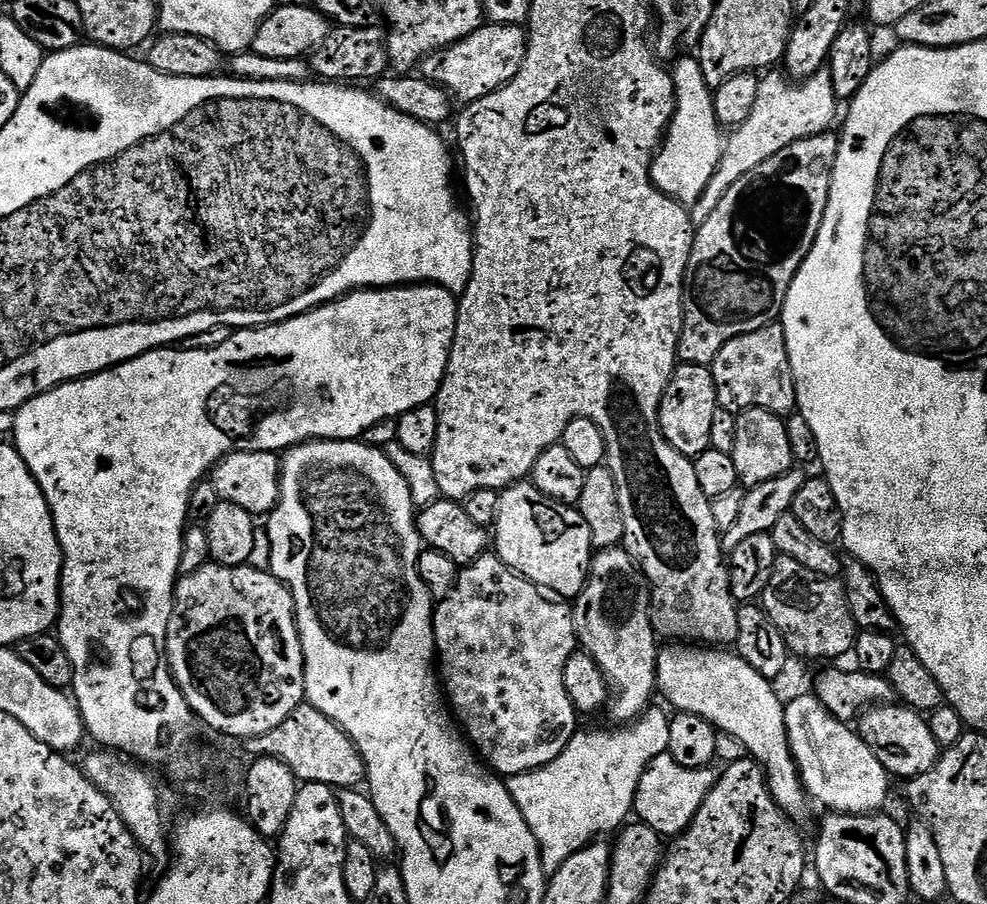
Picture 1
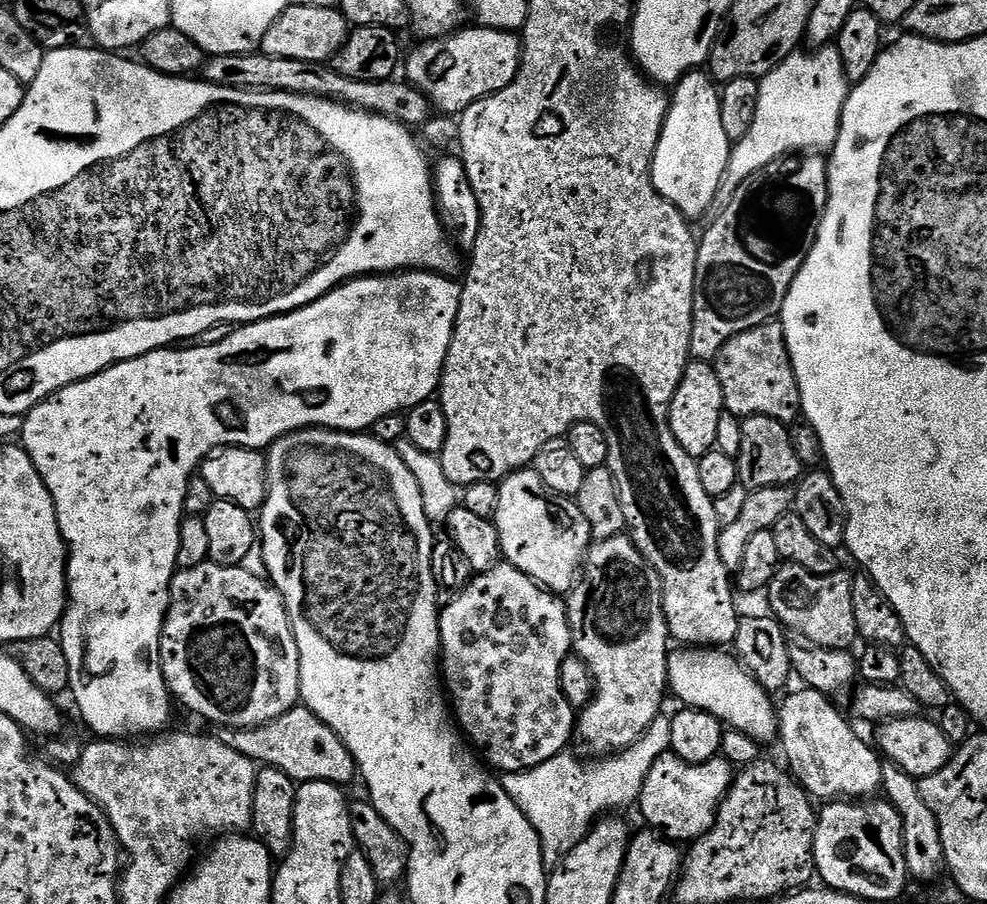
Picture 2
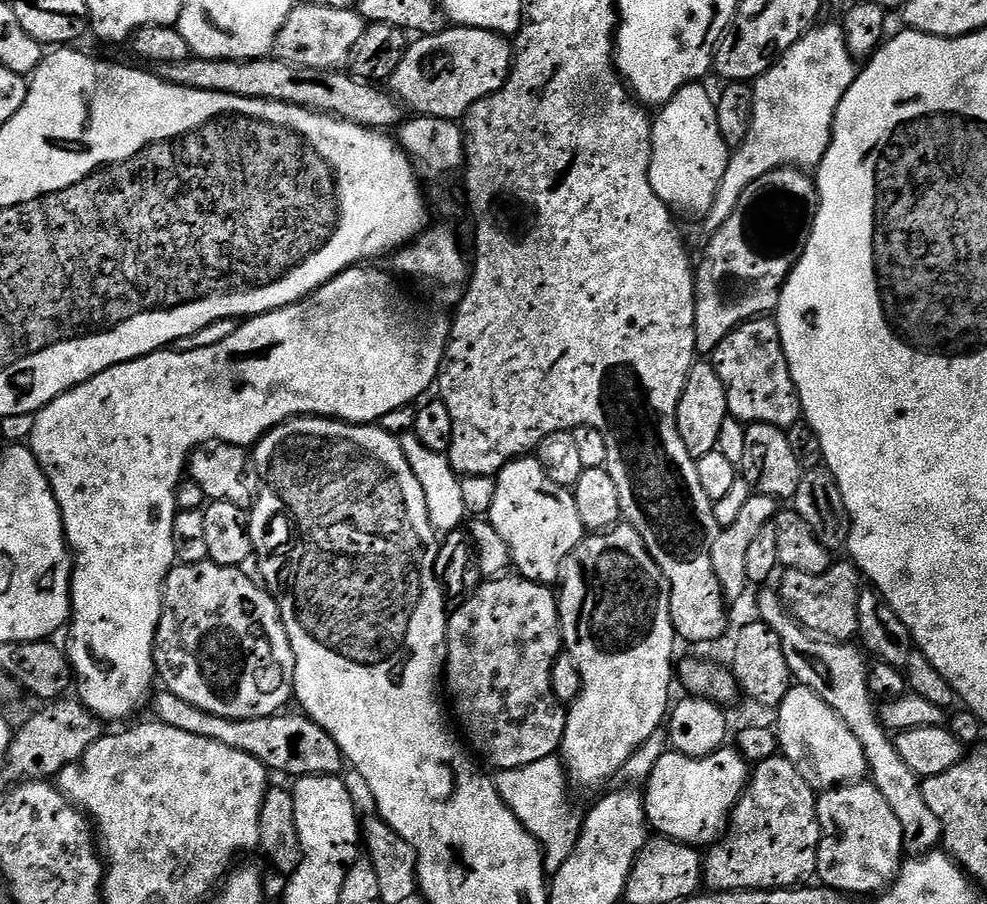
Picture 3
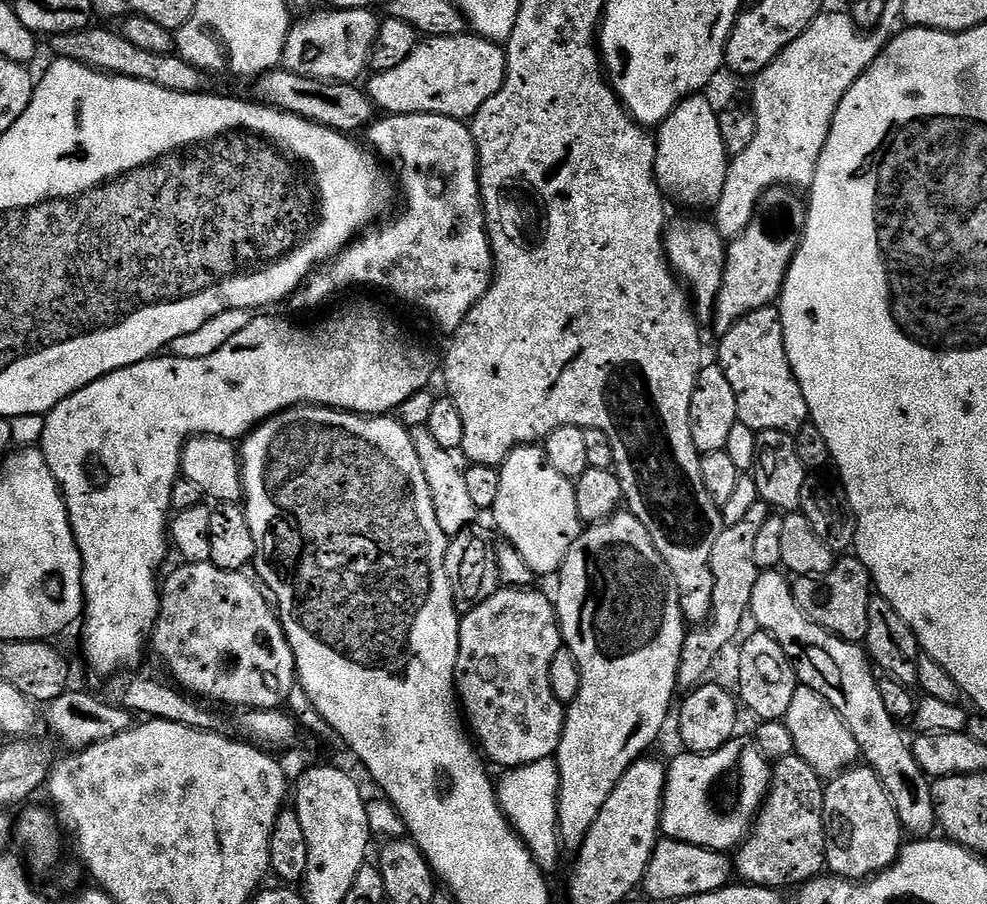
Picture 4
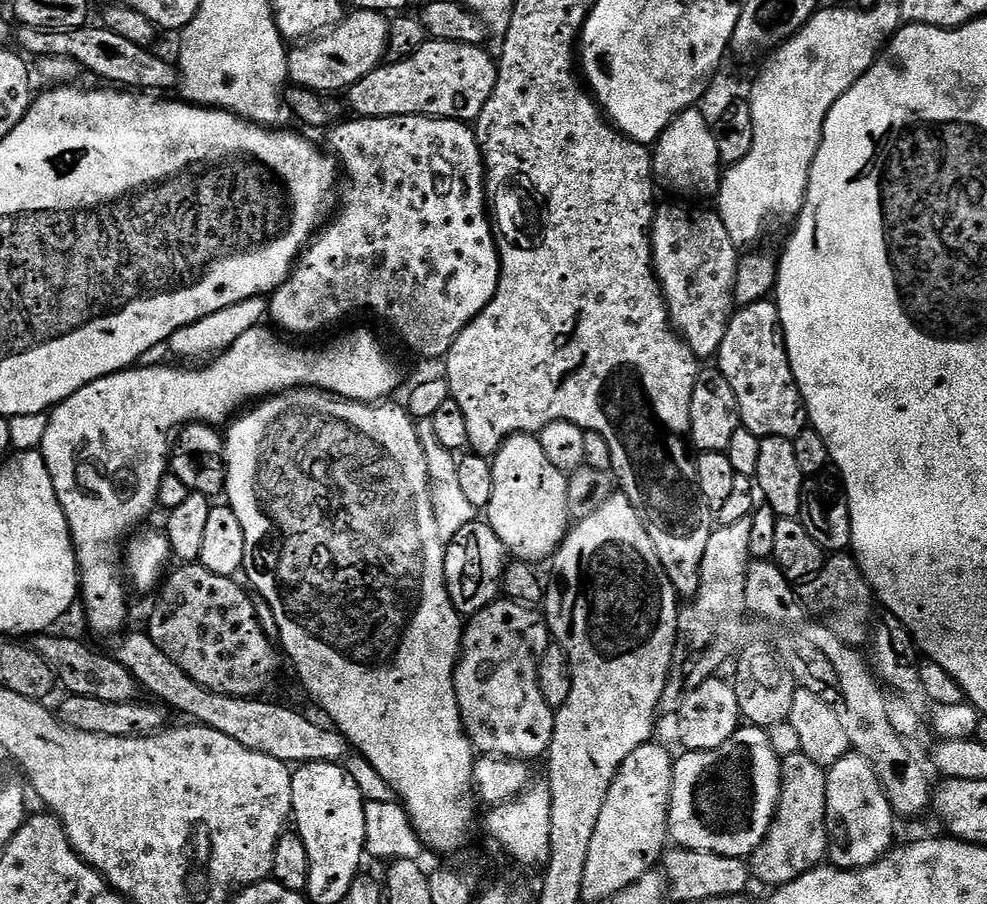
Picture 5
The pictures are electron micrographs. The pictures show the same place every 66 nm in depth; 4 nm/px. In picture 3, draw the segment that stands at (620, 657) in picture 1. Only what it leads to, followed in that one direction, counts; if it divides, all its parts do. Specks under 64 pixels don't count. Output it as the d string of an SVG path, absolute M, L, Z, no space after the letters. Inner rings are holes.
M621 522L614 528L608 529L607 532L601 532L599 534L588 534L585 535L582 543L575 548L568 556L568 559L564 562L564 567L562 569L562 583L558 588L558 603L560 605L560 634L562 637L563 647L566 649L566 654L574 662L574 666L578 666L578 674L580 675L580 693L576 695L576 699L572 701L570 707L567 709L566 715L568 721L566 722L566 730L564 731L564 743L562 745L562 760L564 771L571 783L576 784L580 788L600 788L603 786L607 780L612 780L615 776L619 777L623 773L626 762L631 758L639 749L654 735L654 733L661 731L662 725L665 723L666 717L670 712L670 699L668 700L668 695L672 692L672 680L674 684L674 664L672 668L672 655L676 652L676 644L678 645L678 637L676 634L676 628L672 624L672 611L670 610L670 586L668 585L668 579L662 574L662 570L654 562L654 558L650 555L649 551L646 550L646 546L642 542L642 538L638 534L638 530L632 527L631 524L627 522Z

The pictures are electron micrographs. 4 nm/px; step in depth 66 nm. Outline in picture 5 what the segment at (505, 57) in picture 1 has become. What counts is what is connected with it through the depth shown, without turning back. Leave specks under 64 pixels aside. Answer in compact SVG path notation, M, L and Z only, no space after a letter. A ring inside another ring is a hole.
M429 38L414 54L397 64L383 63L347 89L346 104L357 117L434 116L437 120L475 122L494 94L497 61L478 44L442 42Z

